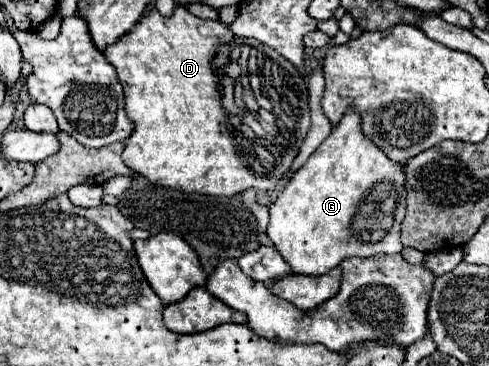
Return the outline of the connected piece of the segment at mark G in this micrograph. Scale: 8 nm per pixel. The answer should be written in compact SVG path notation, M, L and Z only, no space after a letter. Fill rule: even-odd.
M350 107L350 111L346 111L346 115L340 119L340 123L332 127L330 135L324 139L324 143L310 155L310 159L298 171L294 171L288 185L280 191L278 199L270 205L270 223L268 223L266 233L274 241L274 247L280 251L280 255L290 263L294 273L324 275L330 269L338 267L348 257L374 257L378 253L400 253L402 251L400 223L404 221L404 215L406 215L406 173L404 173L404 165L394 163L380 147L374 147L374 143L370 143L370 139L366 139L366 135L362 135L362 119L360 119L358 111L354 111L354 107Z

